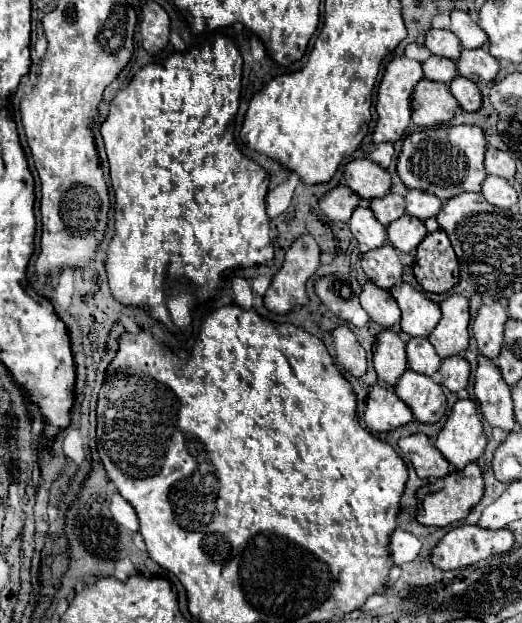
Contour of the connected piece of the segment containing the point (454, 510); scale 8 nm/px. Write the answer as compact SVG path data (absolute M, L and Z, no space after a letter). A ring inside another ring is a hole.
M471 462L463 470L455 470L455 472L447 474L445 478L433 480L431 484L423 486L417 492L419 512L417 512L415 518L417 518L419 524L425 524L425 526L449 526L449 524L455 524L455 522L469 516L469 512L483 498L483 492L485 492L485 484L483 484L481 468L475 462Z

